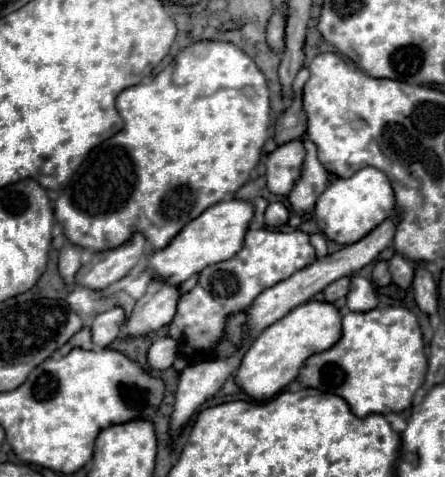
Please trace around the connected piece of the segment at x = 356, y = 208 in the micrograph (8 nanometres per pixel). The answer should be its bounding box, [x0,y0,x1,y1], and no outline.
[315,168,395,244]

